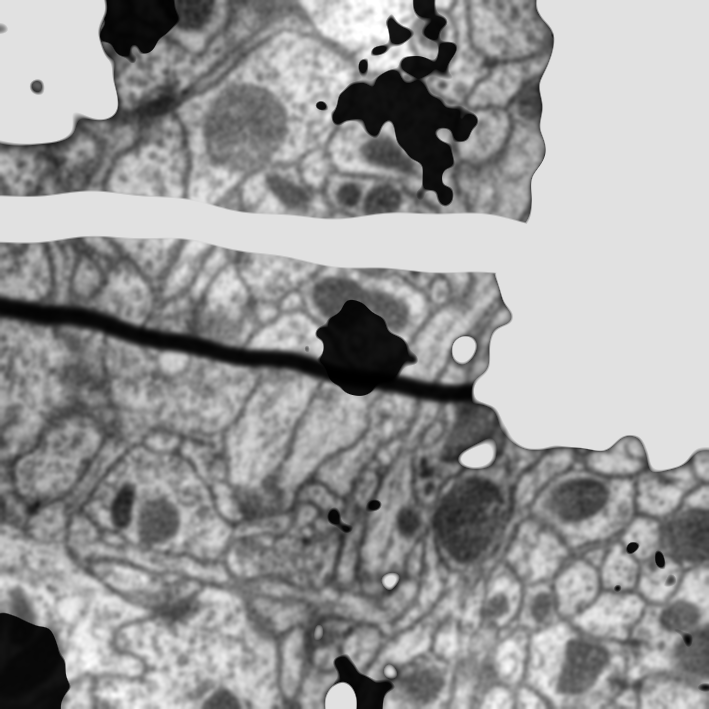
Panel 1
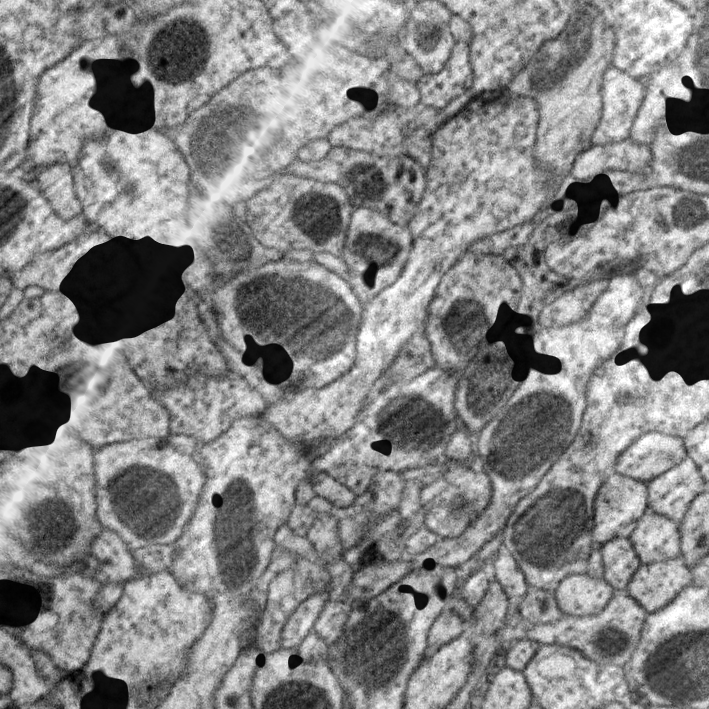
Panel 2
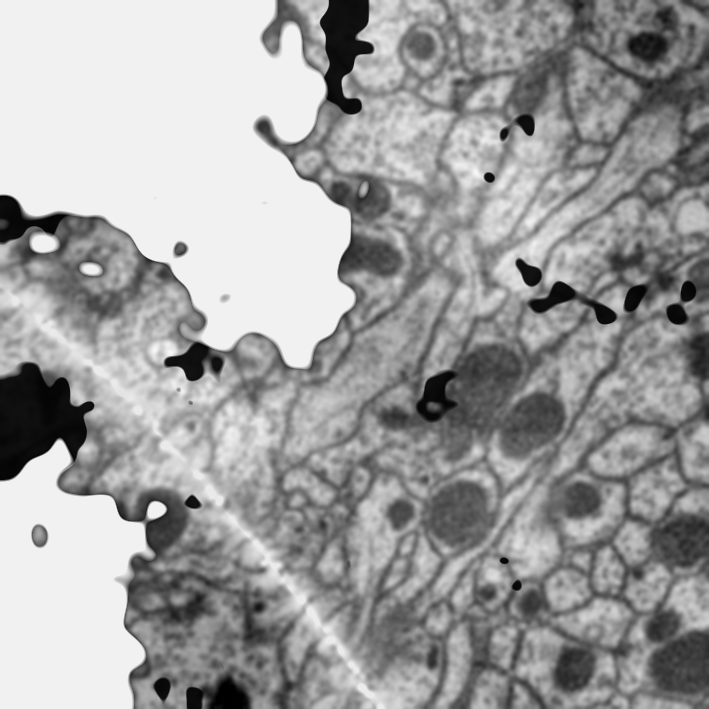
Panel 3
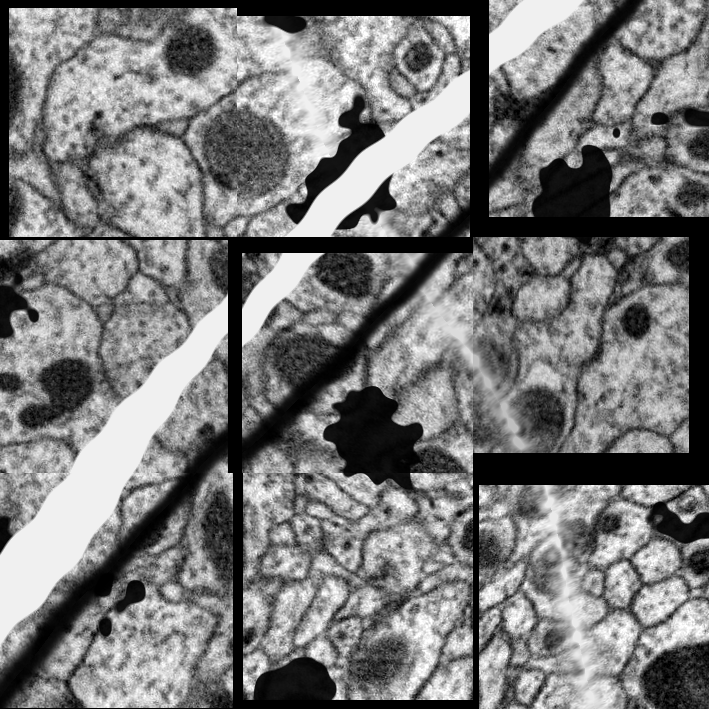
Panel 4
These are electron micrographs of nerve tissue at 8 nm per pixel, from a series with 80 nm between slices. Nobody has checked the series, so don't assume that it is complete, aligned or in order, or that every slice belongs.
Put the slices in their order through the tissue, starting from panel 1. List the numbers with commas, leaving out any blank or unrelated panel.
1, 3, 4, 2

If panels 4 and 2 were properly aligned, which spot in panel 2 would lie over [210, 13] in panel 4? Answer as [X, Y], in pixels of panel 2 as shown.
[199, 15]

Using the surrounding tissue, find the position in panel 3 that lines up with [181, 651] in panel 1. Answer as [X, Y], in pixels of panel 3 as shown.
[187, 651]

